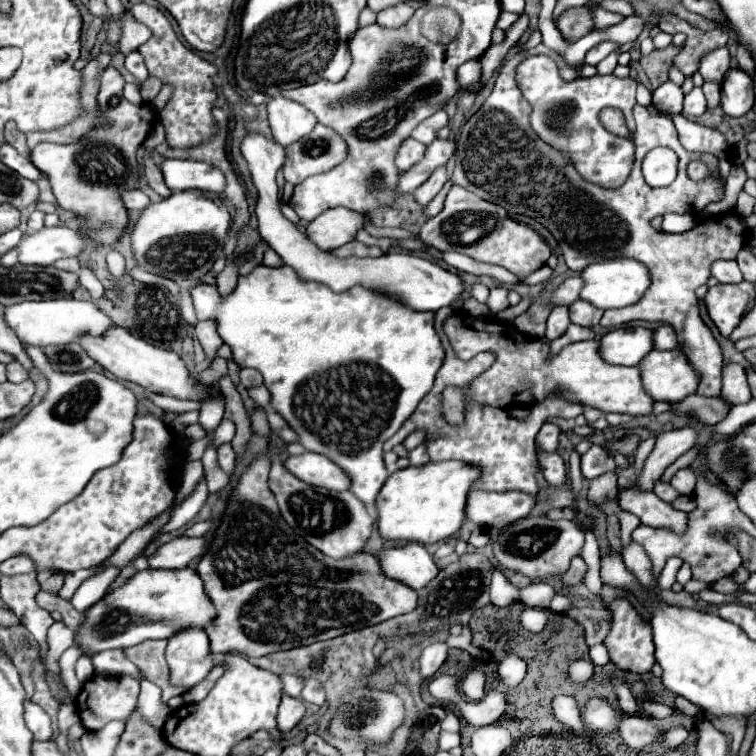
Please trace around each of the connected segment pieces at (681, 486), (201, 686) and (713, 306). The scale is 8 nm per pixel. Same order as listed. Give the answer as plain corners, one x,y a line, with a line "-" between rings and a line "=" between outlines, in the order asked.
683,468
683,470
679,470
679,472
675,472
673,474
673,478
671,478
671,484
681,492
681,494
691,494
693,490
695,490
695,476
693,476
693,472
689,470
689,468
=
215,666
211,672
209,672
209,676
205,678
205,680
201,680
197,686
193,686
193,690
189,690
189,692
185,692
183,694
183,699
185,704
191,704
195,702
200,702
207,696
207,692
213,688
213,684
217,682
217,678
223,674
223,666
=
739,282
733,286
717,284
709,288
709,292
703,298
711,320
725,338
741,322
745,312
753,308
753,300
755,300
755,292
753,292
753,284
749,282

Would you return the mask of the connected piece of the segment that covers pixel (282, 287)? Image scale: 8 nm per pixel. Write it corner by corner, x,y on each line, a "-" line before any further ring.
289,266
253,268
247,276
239,276
237,288
227,298
217,296
215,286
207,284
195,286
191,298
198,321
217,320
217,332
231,348
237,366
255,368
263,374
271,392
271,410
281,414
297,432
299,444
335,462
349,476
349,490
371,506
389,476
383,462
383,444
429,392
445,356
433,330
433,312
409,310
361,286
335,294
325,284
301,282

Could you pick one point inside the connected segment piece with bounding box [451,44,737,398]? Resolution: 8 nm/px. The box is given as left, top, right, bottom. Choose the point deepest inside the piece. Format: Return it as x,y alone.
499,158

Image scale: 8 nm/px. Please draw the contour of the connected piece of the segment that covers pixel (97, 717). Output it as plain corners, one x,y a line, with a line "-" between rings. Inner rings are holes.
95,672
79,692
75,704
81,716
81,724
95,732
101,730
111,720
127,720
127,716
133,712
137,704
139,694
139,682
129,674
109,674
109,672

